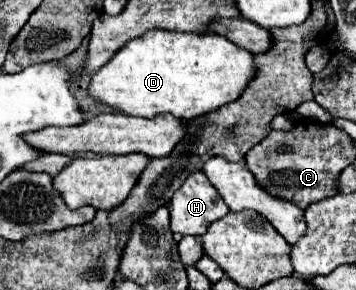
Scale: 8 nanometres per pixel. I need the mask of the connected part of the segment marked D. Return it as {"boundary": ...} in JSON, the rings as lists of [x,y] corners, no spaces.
{"boundary":[[[147,31],[145,35],[129,41],[123,49],[119,49],[109,63],[105,63],[91,79],[89,95],[97,101],[103,101],[111,107],[117,107],[121,113],[137,115],[153,119],[161,113],[171,113],[179,119],[193,119],[203,113],[211,113],[245,91],[249,81],[255,77],[255,61],[253,53],[237,47],[229,39],[217,33],[181,33],[181,31]]]}

